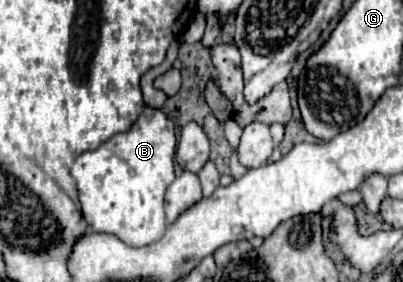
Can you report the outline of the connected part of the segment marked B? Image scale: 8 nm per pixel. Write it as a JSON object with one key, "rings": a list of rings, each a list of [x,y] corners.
{"rings":[[[146,107],[130,131],[110,137],[98,149],[86,151],[76,159],[76,163],[72,165],[72,175],[78,181],[78,199],[90,231],[116,235],[130,247],[150,245],[164,235],[166,231],[164,193],[166,187],[174,181],[174,151],[176,151],[174,129],[176,129],[174,123],[160,109]]]}

